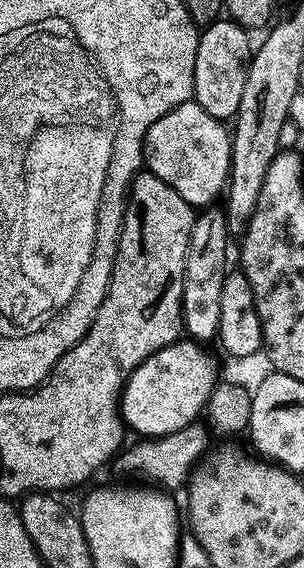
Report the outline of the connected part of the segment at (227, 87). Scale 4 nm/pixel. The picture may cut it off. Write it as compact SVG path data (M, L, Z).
M220 17L202 28L197 45L197 61L193 81L195 82L194 102L220 121L234 120L241 105L241 93L245 93L247 68L251 65L253 42L248 28L231 22L230 18Z

